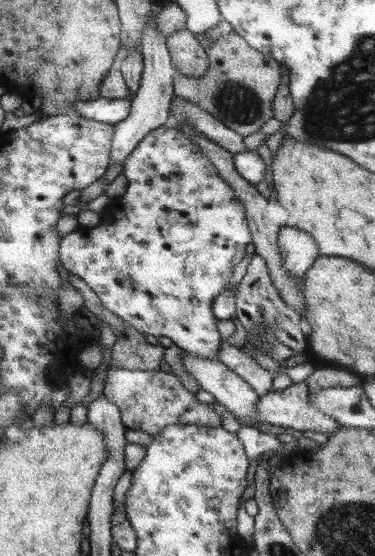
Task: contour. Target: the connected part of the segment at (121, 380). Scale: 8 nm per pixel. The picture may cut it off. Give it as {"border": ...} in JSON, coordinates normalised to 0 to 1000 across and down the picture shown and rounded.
{"border":[[[291,662],[285,676],[272,710],[315,732],[323,755],[339,770],[373,772],[419,784],[432,770],[464,763],[592,766],[592,754],[568,732],[528,721],[520,707],[501,703],[459,667],[339,667]]]}

